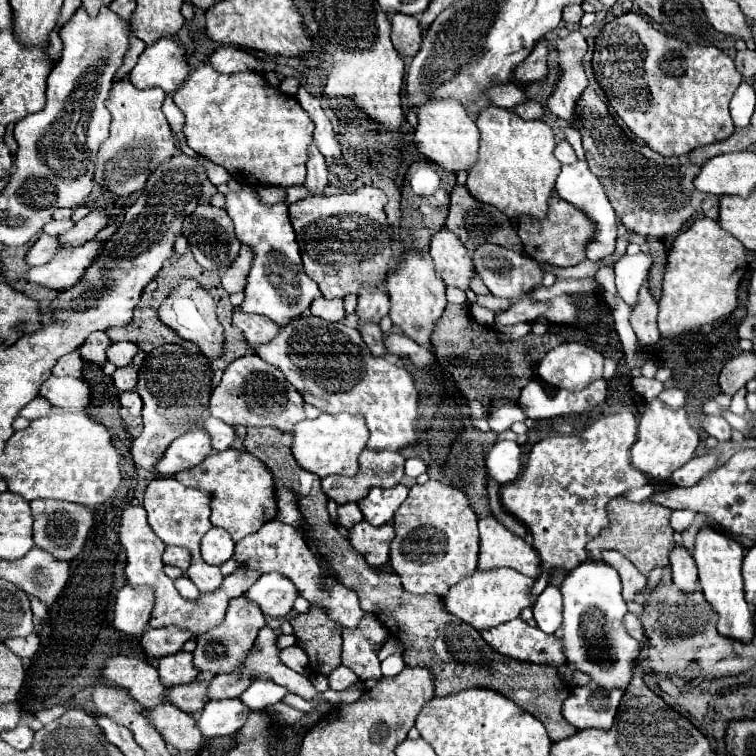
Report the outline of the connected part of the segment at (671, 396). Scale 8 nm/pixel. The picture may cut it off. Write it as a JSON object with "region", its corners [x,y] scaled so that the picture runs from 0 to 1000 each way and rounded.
{"region":[[[890,512],[890,515],[880,515],[880,517],[877,517],[872,525],[874,525],[874,530],[877,530],[882,538],[898,541],[898,538],[903,538],[903,536],[906,536],[909,520],[906,520],[903,515],[896,515],[896,512]]]}

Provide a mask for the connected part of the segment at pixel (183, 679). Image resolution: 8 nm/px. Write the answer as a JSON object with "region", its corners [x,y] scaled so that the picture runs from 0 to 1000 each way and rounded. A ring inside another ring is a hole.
{"region":[[[245,861],[210,872],[208,888],[210,888],[210,898],[216,909],[221,911],[231,906],[245,906],[261,896],[261,888],[255,882],[255,869],[253,864],[245,864]]]}

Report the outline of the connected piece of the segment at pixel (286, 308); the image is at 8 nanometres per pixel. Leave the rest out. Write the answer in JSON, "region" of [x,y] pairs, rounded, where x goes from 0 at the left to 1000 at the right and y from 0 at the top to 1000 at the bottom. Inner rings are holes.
{"region":[[[321,245],[316,253],[303,253],[298,258],[298,279],[311,295],[313,319],[329,327],[335,335],[335,353],[327,366],[324,398],[319,401],[319,409],[324,414],[351,417],[372,433],[385,422],[406,417],[411,398],[419,390],[425,390],[419,374],[411,366],[406,366],[406,361],[401,358],[396,324],[390,319],[390,308],[380,284],[382,269],[401,263],[406,258],[409,253],[403,245],[377,247],[377,263],[364,271],[348,269],[340,247],[332,245]]]}

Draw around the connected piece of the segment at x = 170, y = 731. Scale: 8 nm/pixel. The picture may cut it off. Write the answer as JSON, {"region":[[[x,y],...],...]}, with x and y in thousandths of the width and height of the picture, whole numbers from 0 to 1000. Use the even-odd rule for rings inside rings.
{"region":[[[224,930],[205,933],[200,938],[187,940],[192,951],[200,954],[200,959],[210,967],[216,980],[234,993],[266,993],[261,983],[266,983],[266,972],[261,972],[258,951],[237,940],[234,935]]]}

